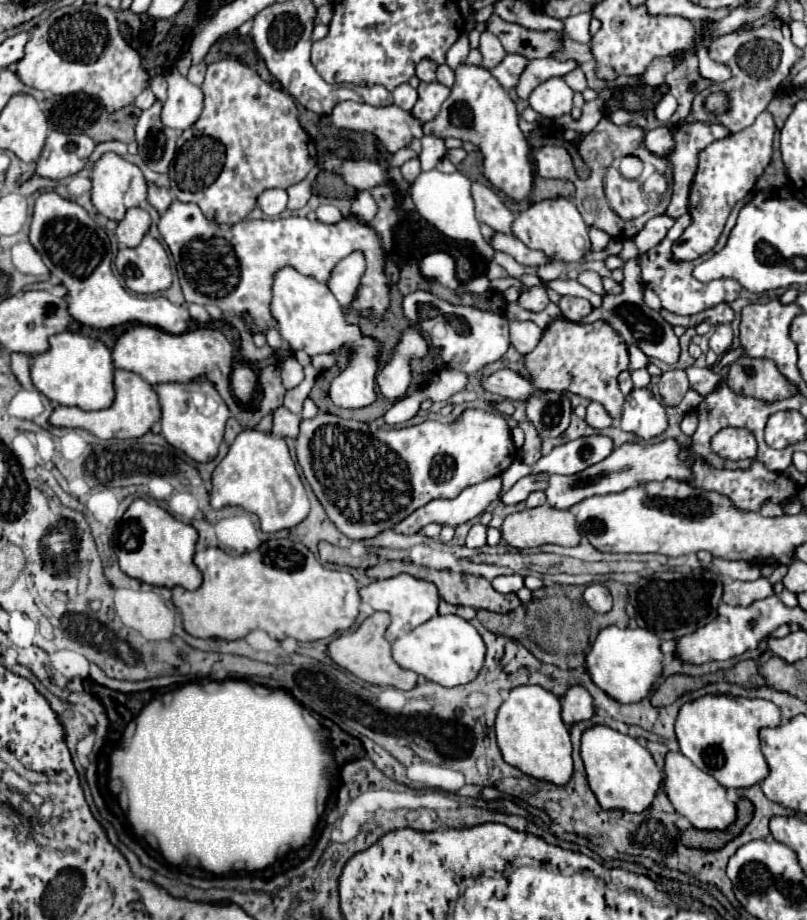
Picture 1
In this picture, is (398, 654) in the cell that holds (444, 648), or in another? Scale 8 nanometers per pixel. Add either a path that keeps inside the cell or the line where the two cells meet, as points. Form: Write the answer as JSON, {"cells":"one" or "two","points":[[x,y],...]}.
{"cells":"one","points":[[422,652]]}

